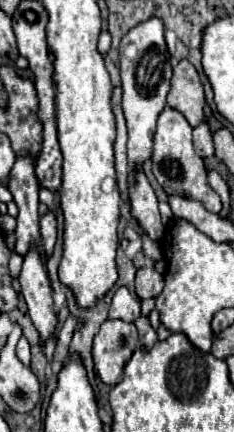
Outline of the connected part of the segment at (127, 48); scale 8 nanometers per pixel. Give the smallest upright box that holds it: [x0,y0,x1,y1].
[119,16,171,168]

